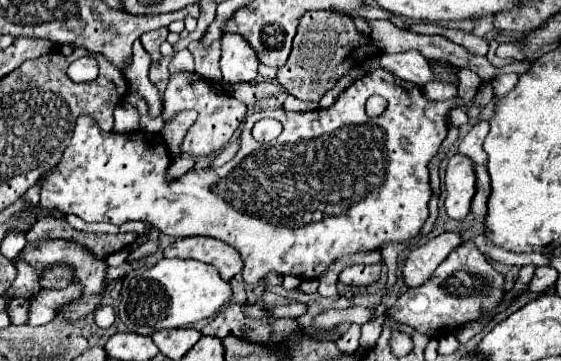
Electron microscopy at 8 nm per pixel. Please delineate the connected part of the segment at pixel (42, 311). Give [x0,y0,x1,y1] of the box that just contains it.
[27,284,81,326]

